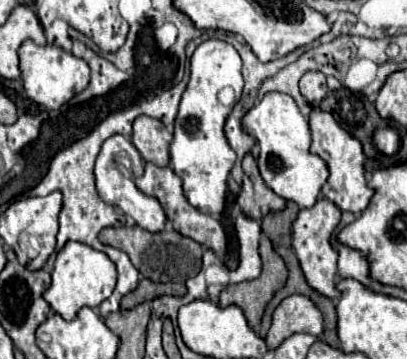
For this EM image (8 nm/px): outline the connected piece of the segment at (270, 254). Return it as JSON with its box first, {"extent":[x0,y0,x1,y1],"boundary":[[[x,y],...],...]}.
{"extent":[218,235,288,331],"boundary":[[[262,235],[262,239],[260,239],[260,257],[262,257],[262,265],[264,265],[260,277],[224,287],[220,293],[220,301],[218,301],[222,307],[228,307],[228,305],[242,307],[242,311],[254,331],[258,331],[258,327],[260,327],[260,319],[262,319],[266,303],[274,297],[274,293],[278,289],[284,287],[286,277],[288,277],[286,263],[274,251],[272,241],[266,235]]]}

